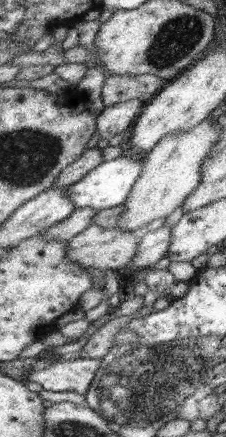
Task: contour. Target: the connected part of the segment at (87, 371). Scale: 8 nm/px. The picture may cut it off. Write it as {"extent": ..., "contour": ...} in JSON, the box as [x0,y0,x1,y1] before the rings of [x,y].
{"extent":[28,358,100,394],"contour":[[[56,358],[52,364],[36,370],[29,367],[28,379],[52,392],[84,394],[96,376],[100,361],[95,358]]]}

